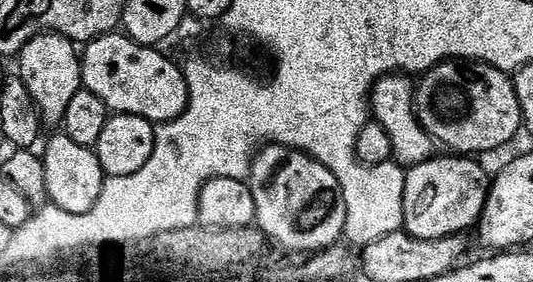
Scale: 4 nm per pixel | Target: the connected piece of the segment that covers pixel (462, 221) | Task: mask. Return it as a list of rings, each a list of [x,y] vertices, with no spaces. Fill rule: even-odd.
[[[434,157],[426,163],[408,168],[410,184],[425,183],[408,192],[405,197],[405,221],[410,235],[416,239],[448,239],[460,236],[468,227],[476,228],[485,213],[485,200],[489,198],[490,180],[473,157]]]

